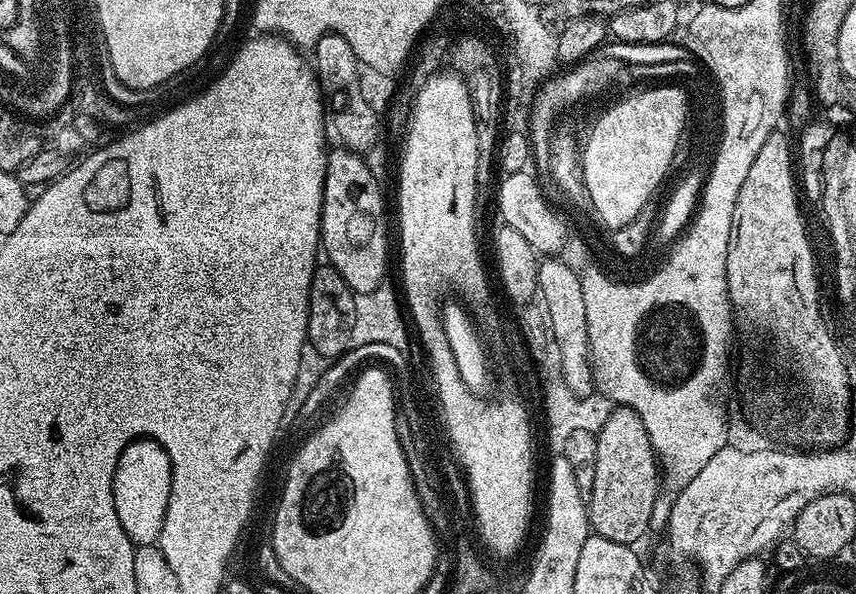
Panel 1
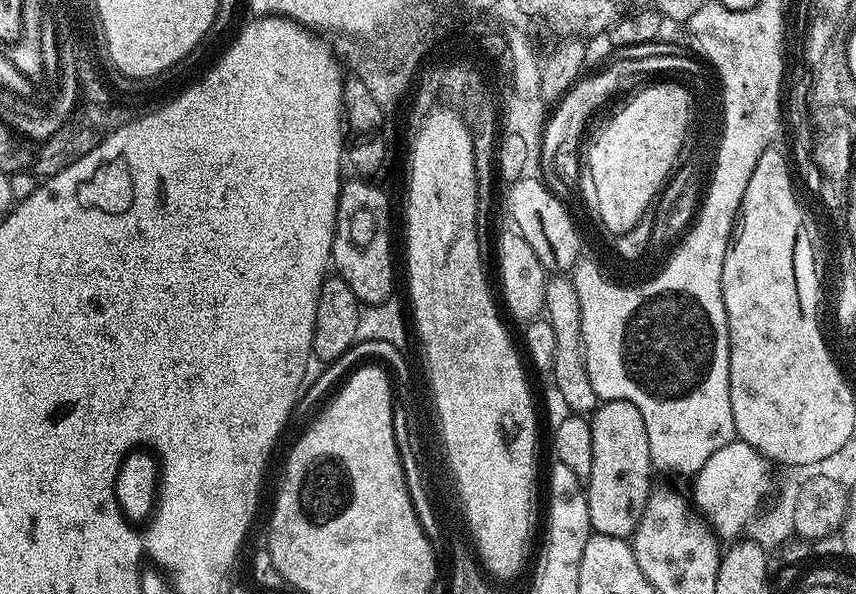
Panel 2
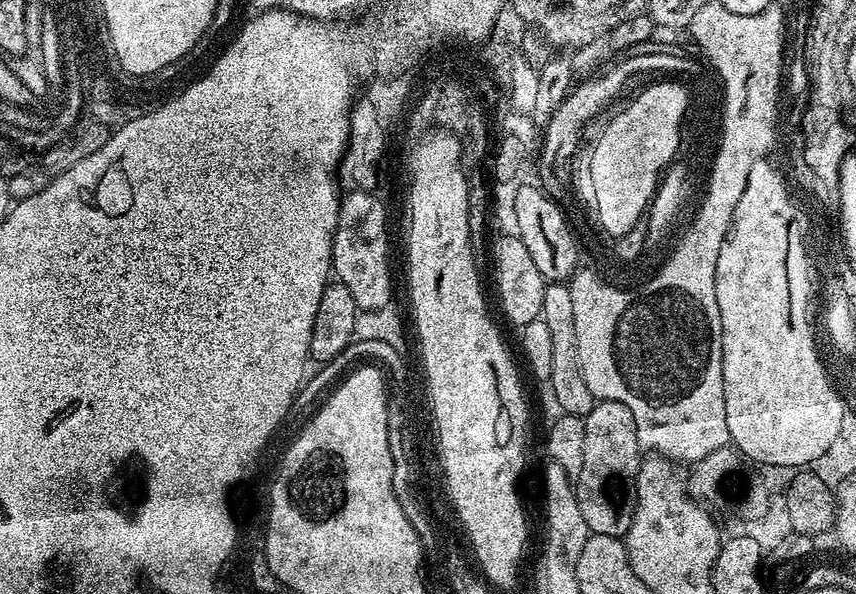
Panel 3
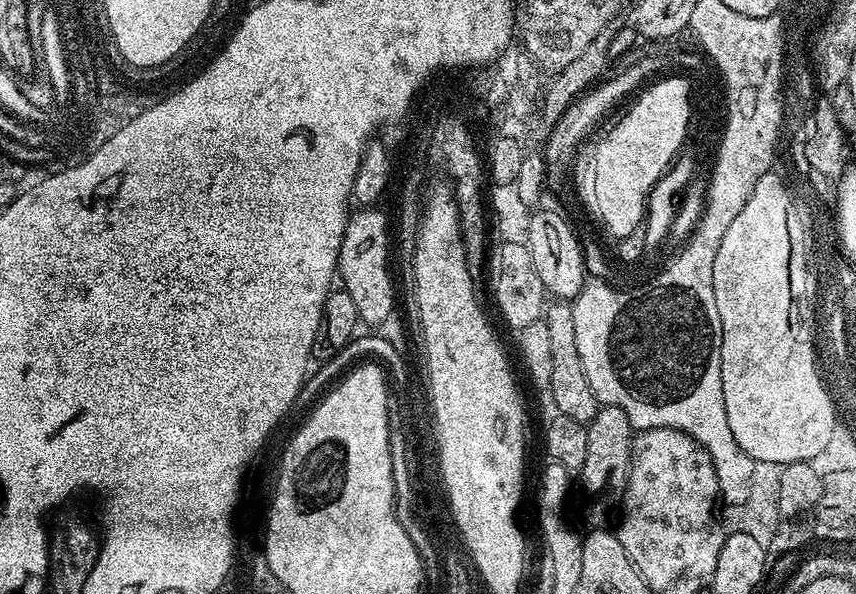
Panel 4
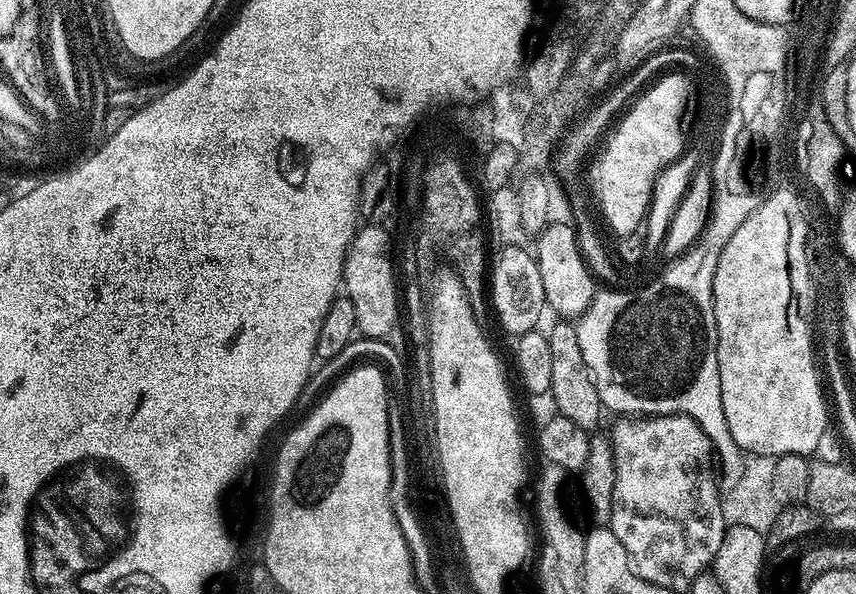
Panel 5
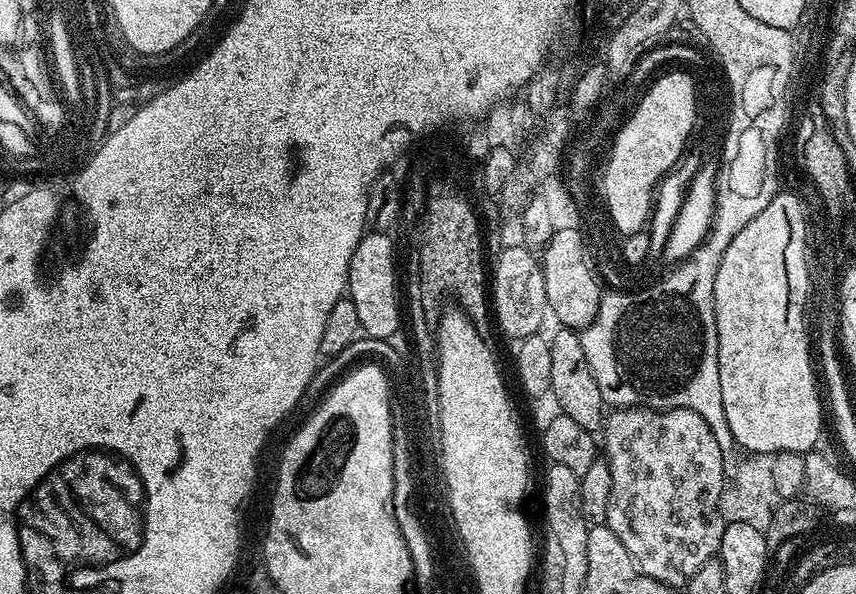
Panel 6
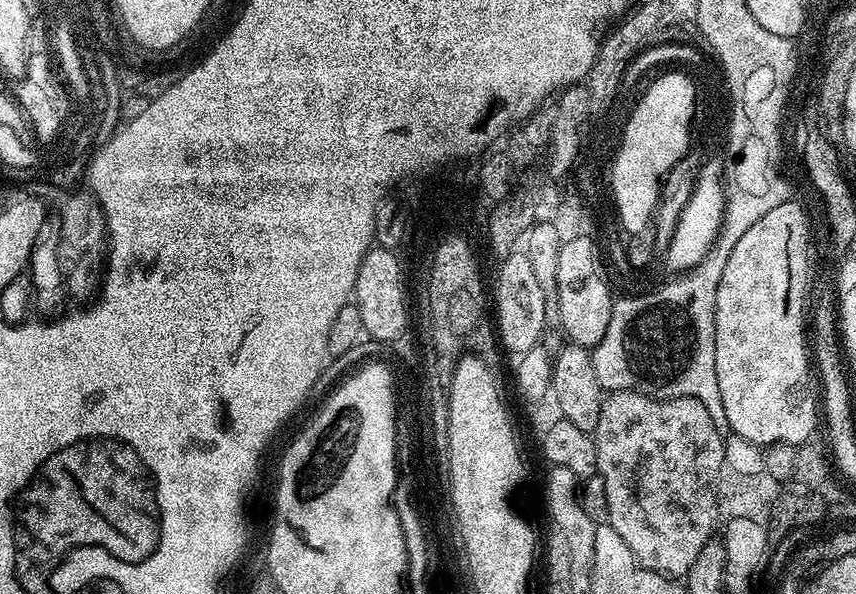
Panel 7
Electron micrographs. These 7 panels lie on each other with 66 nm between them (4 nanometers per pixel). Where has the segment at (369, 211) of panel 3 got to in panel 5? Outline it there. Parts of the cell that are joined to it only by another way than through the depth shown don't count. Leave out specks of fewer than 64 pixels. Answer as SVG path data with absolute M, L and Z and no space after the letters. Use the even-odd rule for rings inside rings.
M368 226L372 228L364 228L361 227L359 231L357 231L356 235L352 237L352 241L350 242L350 246L348 247L348 253L346 254L346 258L344 259L344 278L342 281L343 291L346 293L347 298L350 302L354 302L354 314L356 315L356 326L359 332L359 335L364 338L384 338L388 331L391 328L397 327L398 318L401 319L402 316L402 296L398 291L398 286L396 290L396 276L398 277L397 269L394 267L392 269L392 260L388 257L388 236L383 232L383 227L380 226Z

